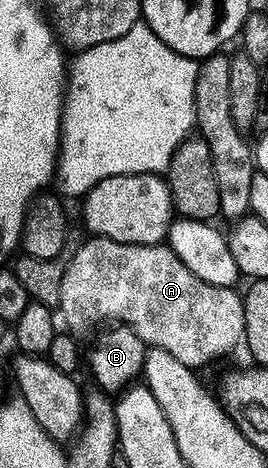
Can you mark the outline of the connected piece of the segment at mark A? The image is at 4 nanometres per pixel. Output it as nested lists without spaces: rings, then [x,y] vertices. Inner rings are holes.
[[[105,236],[88,238],[64,265],[59,315],[73,333],[91,333],[100,316],[104,322],[127,324],[145,345],[161,348],[188,368],[200,370],[203,364],[224,356],[236,343],[244,340],[244,302],[236,288],[210,285],[198,278],[183,264],[167,243],[123,244]]]

